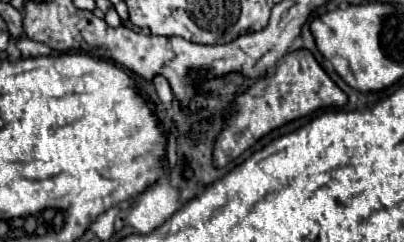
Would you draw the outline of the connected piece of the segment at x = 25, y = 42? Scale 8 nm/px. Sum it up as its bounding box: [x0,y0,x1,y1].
[17,37,51,59]

